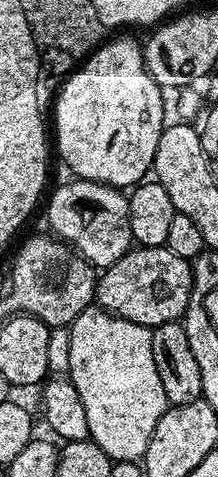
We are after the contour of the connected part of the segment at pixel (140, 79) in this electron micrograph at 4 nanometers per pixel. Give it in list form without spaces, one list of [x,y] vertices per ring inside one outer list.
[[[116,38],[113,42],[108,42],[105,46],[100,46],[88,59],[81,61],[76,69],[71,71],[63,79],[64,87],[60,90],[60,95],[56,98],[56,142],[54,138],[54,150],[60,153],[60,158],[73,170],[77,179],[86,182],[97,182],[98,184],[106,184],[117,188],[131,188],[143,181],[146,175],[152,170],[152,161],[158,152],[158,140],[162,136],[166,125],[164,119],[164,94],[165,91],[150,76],[150,72],[144,63],[144,52],[141,43],[135,42],[132,38]]]

